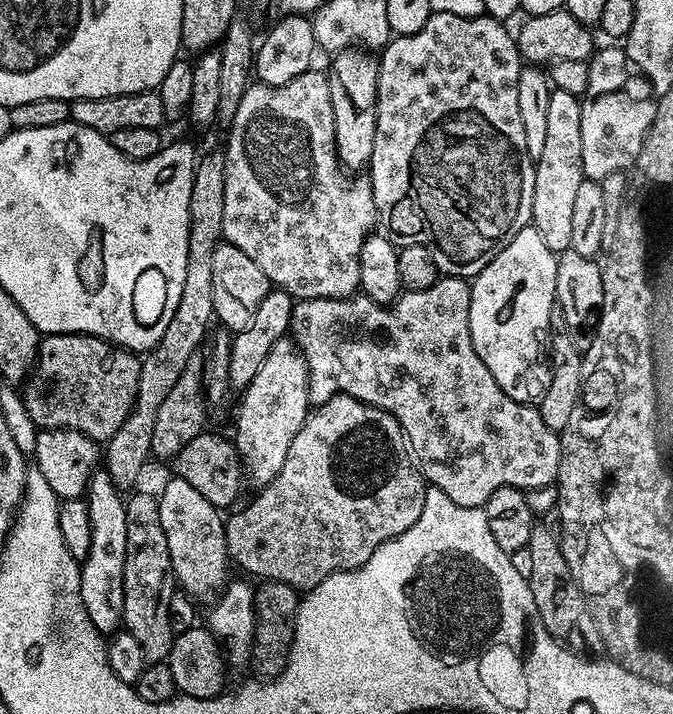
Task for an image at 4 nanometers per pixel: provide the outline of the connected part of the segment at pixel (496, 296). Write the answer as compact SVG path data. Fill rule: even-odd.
M529 226L514 234L512 241L471 281L472 345L503 392L517 391L520 375L539 358L540 347L545 347L549 339L548 323L556 304L557 259L557 253L542 242L542 234Z

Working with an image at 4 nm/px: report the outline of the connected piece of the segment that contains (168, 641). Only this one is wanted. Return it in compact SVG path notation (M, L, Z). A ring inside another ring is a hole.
M136 490L127 497L126 510L126 566L124 567L124 623L127 635L142 646L145 661L167 661L172 652L174 633L170 622L170 598L174 591L174 577L170 562L170 546L166 546L166 534L160 525L160 501L155 495Z

